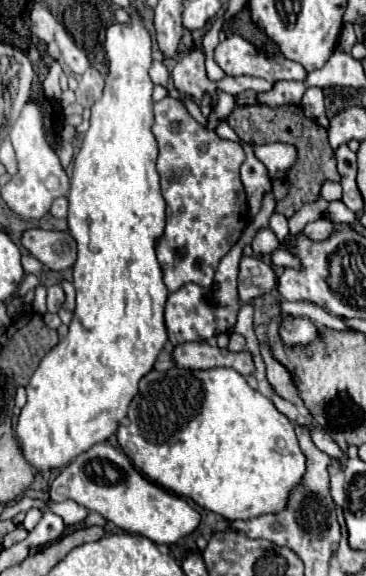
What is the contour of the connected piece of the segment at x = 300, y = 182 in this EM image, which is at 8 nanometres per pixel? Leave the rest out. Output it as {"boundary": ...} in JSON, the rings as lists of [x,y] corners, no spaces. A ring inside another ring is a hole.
{"boundary":[[[263,105],[239,107],[227,117],[227,123],[235,129],[235,133],[243,141],[251,141],[251,143],[287,143],[287,145],[297,147],[297,163],[287,173],[289,193],[285,195],[285,199],[281,199],[277,203],[277,207],[275,207],[277,213],[281,213],[285,217],[291,217],[303,205],[315,203],[319,199],[319,191],[321,191],[321,185],[325,181],[341,181],[341,177],[335,169],[333,155],[329,155],[331,147],[329,147],[329,141],[327,141],[327,131],[323,127],[317,127],[315,121],[301,115],[299,107],[277,107],[277,109],[269,109],[269,107],[263,107]]]}

